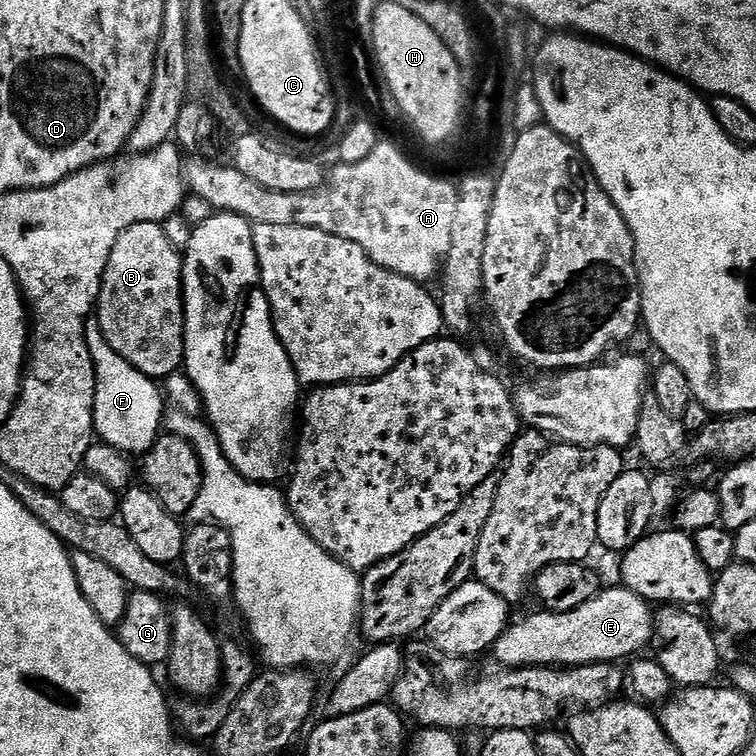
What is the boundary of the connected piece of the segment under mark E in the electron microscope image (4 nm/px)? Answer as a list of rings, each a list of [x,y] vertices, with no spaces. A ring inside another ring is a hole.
[[[605,587],[590,602],[582,602],[578,610],[549,612],[539,610],[525,620],[509,623],[496,639],[497,665],[505,669],[529,666],[563,666],[577,668],[583,664],[610,664],[635,657],[652,643],[654,612],[648,601],[629,588]]]

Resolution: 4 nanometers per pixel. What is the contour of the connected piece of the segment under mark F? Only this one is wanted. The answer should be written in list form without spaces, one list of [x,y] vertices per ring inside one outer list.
[[[89,319],[88,323],[84,325],[84,329],[86,330],[88,349],[94,358],[94,366],[96,367],[95,435],[103,443],[114,446],[119,452],[125,454],[149,452],[157,438],[162,435],[162,425],[166,420],[166,400],[162,395],[161,385],[153,377],[142,374],[142,370],[130,366],[130,362],[126,362],[126,358],[122,358],[122,354],[114,354],[114,350],[110,350],[110,346],[100,329],[99,320]]]

